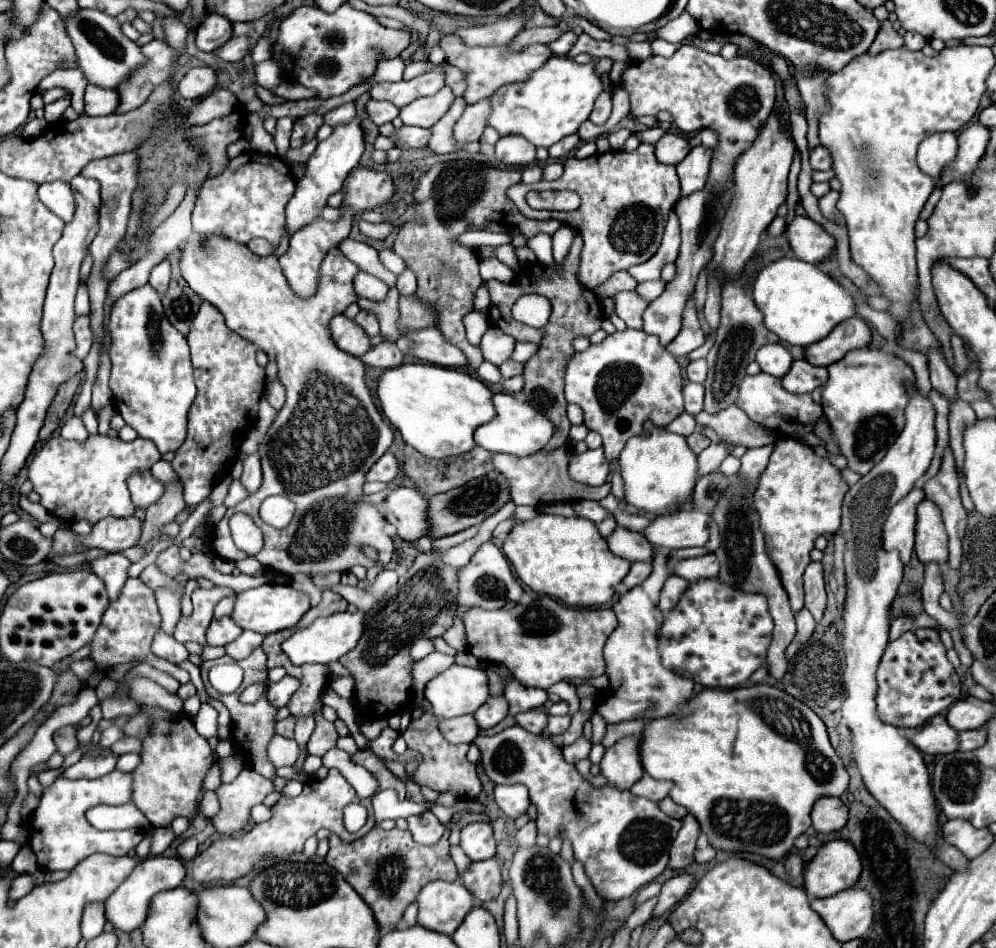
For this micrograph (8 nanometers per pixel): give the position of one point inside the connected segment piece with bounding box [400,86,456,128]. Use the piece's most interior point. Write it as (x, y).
(425, 112)

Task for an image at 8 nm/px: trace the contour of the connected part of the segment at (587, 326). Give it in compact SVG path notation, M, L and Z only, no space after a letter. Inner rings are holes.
M576 234L574 242L570 246L570 254L566 254L566 260L556 264L554 268L550 266L542 266L542 264L532 264L524 270L520 270L516 274L516 278L506 284L500 280L488 280L488 290L490 290L490 322L494 326L498 326L500 330L504 330L506 334L510 334L512 338L516 338L518 342L534 342L538 346L538 352L526 362L524 366L524 390L522 396L528 404L532 404L536 410L544 412L552 422L554 422L554 436L552 440L546 444L544 452L550 452L554 448L558 448L560 444L564 444L568 440L568 430L570 430L570 420L566 416L566 398L564 398L564 366L570 362L570 356L574 356L574 346L572 340L578 336L590 336L594 334L604 318L604 310L602 310L602 302L598 300L598 296L584 288L576 274L578 274L579 262L578 254L582 250L582 236ZM538 292L540 296L546 296L552 304L552 316L550 322L544 328L532 328L526 326L522 322L516 322L510 314L512 304L522 296L522 294L534 294ZM502 318L502 320L500 320Z

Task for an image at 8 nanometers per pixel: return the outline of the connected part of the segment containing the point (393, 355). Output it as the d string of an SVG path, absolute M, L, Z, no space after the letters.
M382 342L376 348L368 350L362 358L364 364L372 366L372 368L380 368L380 370L390 370L394 366L400 366L404 360L404 354L398 350L396 344L390 342Z

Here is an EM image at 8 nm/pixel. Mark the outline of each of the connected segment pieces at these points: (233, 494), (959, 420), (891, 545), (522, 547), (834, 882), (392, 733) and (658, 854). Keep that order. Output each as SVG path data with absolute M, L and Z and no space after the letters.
M232 480L232 484L230 484L230 490L228 490L228 496L226 496L224 504L226 504L228 508L232 508L232 506L236 506L238 502L242 502L244 498L248 498L246 488L242 486L242 482L240 482L240 480Z
M954 400L954 404L950 404L950 414L948 414L948 422L950 422L950 448L954 452L954 460L958 464L958 468L962 468L964 464L964 448L962 448L962 432L966 426L976 422L976 414L972 410L972 406L964 400Z
M914 488L904 496L888 514L882 528L882 548L898 550L902 564L910 562L914 550L914 526L916 526L916 506L922 502L924 490Z
M538 514L536 518L528 522L518 522L508 538L504 540L504 554L514 566L518 578L532 588L536 594L546 594L550 598L560 600L562 604L570 608L592 608L602 606L612 600L616 586L624 580L624 576L630 570L630 562L614 556L608 548L608 542L600 536L594 522L586 518L564 518L564 516L552 516L552 514Z
M842 838L826 842L804 872L804 890L810 898L834 896L858 882L862 858L856 848Z
M384 728L384 730L380 732L380 736L370 742L370 750L372 750L376 756L380 756L380 758L400 760L400 762L402 762L402 760L406 760L406 756L398 756L398 754L392 752L392 744L394 744L396 738L398 738L398 732L396 732L396 730Z
M518 724L494 736L478 736L474 744L480 748L484 772L494 784L524 784L528 788L530 800L536 804L535 822L540 834L554 838L560 836L560 826L566 828L574 858L584 864L598 896L612 902L628 898L662 874L682 822L666 816L658 804L632 796L628 790L590 786L574 764L562 758L562 748L552 738L530 734Z

